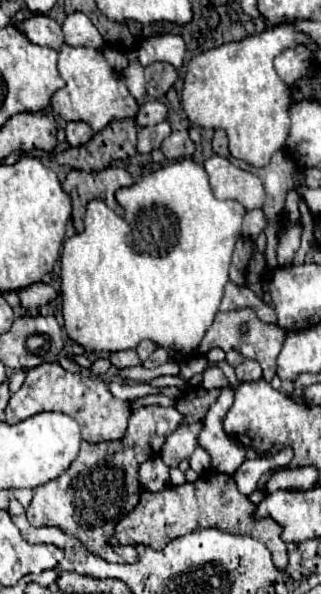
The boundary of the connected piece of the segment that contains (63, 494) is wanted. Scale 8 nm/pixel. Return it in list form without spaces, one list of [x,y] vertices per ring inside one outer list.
[[[146,406],[130,416],[124,438],[100,444],[82,442],[80,454],[64,474],[34,488],[34,498],[26,510],[28,522],[34,528],[56,526],[64,534],[76,536],[88,552],[106,562],[134,564],[138,558],[134,546],[110,546],[108,540],[114,534],[116,524],[138,504],[140,482],[136,472],[140,462],[160,452],[164,440],[180,426],[180,422],[182,414],[176,408]]]

